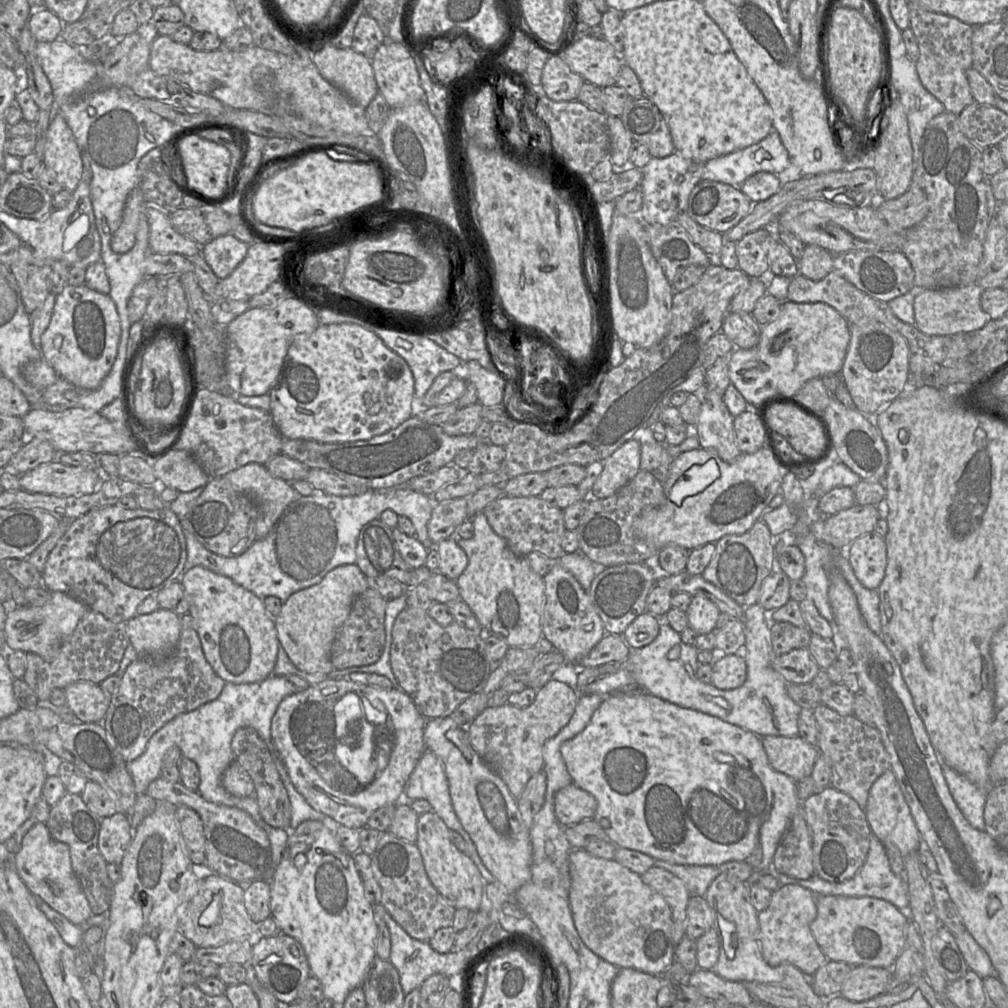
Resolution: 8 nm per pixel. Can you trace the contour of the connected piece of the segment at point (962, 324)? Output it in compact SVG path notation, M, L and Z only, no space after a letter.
M977 283L966 286L925 289L914 300L915 325L929 336L954 335L973 332L984 327L991 317L981 307L983 288Z

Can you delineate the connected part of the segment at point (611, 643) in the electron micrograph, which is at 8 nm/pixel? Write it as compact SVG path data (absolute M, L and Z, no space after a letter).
M607 634L601 641L576 665L576 672L586 667L598 667L614 661L626 661L630 648L623 639L623 635Z

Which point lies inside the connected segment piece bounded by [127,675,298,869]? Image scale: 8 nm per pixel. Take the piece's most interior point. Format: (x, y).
(204, 735)

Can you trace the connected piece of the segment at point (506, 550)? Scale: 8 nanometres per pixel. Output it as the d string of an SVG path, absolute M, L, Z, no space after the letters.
M483 512L473 516L472 523L472 538L454 538L468 558L466 569L456 580L460 598L475 614L484 635L497 636L509 647L535 646L543 635L543 577L530 567L524 556L517 556L506 541L494 532Z

